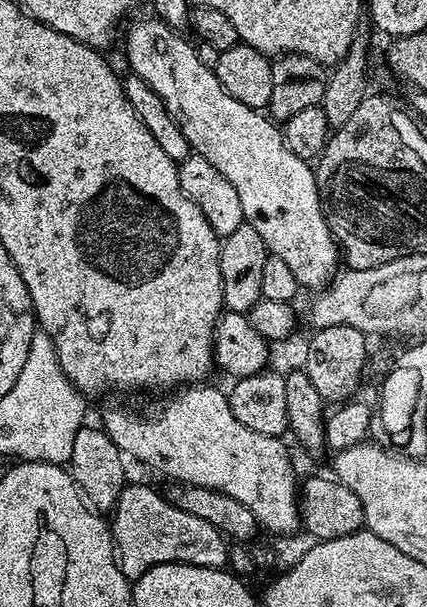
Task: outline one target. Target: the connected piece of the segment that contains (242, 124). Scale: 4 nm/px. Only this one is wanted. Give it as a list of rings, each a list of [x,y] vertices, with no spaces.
[[[155,16],[147,17],[127,23],[128,35],[124,38],[124,54],[128,57],[129,66],[127,69],[146,80],[146,84],[150,84],[162,104],[166,104],[172,119],[178,124],[178,128],[182,128],[182,136],[186,136],[189,147],[210,160],[210,164],[214,164],[214,168],[218,168],[218,172],[222,172],[222,176],[226,176],[226,180],[234,184],[234,192],[238,192],[238,200],[242,200],[244,221],[260,233],[269,254],[278,256],[278,260],[283,260],[288,265],[300,287],[308,289],[309,286],[312,292],[323,290],[337,277],[336,265],[341,265],[342,251],[336,245],[324,219],[313,167],[288,147],[281,127],[271,117],[234,100],[234,96],[230,96],[230,92],[222,88],[215,69],[198,60],[196,46],[188,43],[183,33],[170,29]]]

